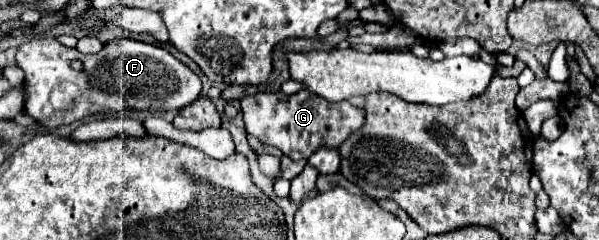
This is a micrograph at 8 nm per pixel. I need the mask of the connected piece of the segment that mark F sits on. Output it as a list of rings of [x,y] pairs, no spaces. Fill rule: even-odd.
[[[37,37],[19,47],[17,65],[25,71],[25,89],[29,93],[25,111],[47,129],[111,111],[143,111],[147,115],[179,111],[201,95],[201,79],[187,65],[163,47],[135,39],[113,39],[99,53],[87,55],[61,45],[57,39]],[[73,59],[83,61],[83,69],[75,71],[75,93],[53,93],[59,91],[59,85],[73,81],[69,65]]]

